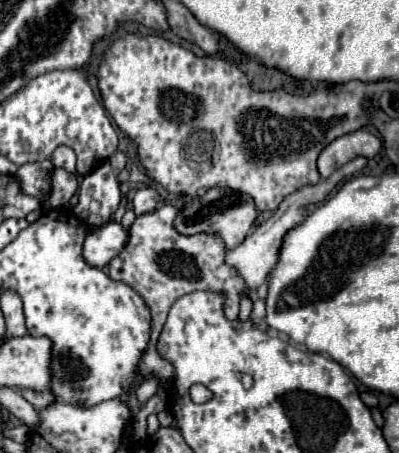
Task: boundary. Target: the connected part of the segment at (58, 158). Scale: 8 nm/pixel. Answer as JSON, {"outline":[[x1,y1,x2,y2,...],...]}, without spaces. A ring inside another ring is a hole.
{"outline":[[60,145,60,147,52,153,50,161,52,161,54,167,62,167,62,169,74,173,74,167,76,167,76,153,74,153,74,149,70,149,70,147,66,147,66,145]]}

